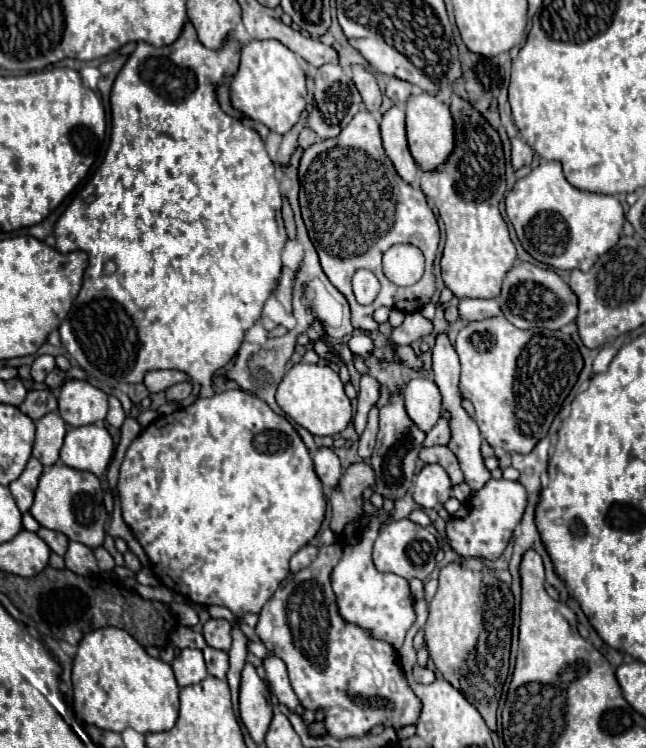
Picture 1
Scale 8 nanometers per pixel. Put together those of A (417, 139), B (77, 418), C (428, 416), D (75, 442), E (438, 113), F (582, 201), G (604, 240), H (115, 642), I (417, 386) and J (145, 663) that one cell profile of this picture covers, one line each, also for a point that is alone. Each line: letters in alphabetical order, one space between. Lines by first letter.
A E
B
C I
D
F G
H J

